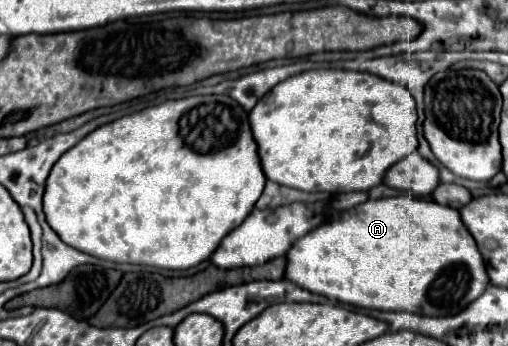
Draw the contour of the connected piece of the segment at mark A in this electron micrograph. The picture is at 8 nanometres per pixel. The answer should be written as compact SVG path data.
M405 193L399 197L387 197L387 199L369 199L349 211L339 213L339 217L331 223L323 223L321 227L317 227L315 231L307 233L305 237L297 239L293 243L293 247L287 253L287 269L285 269L285 277L291 279L293 283L297 283L303 289L309 289L313 293L325 295L329 299L341 301L341 303L349 303L349 305L357 305L357 307L365 307L365 309L379 309L379 311L411 311L417 315L455 315L461 309L465 309L469 303L473 303L473 299L477 299L489 285L489 275L483 263L483 257L477 249L477 243L473 239L473 235L469 233L469 229L465 227L465 223L461 221L459 211L439 205L431 199L423 199L423 197L415 197L413 193Z

